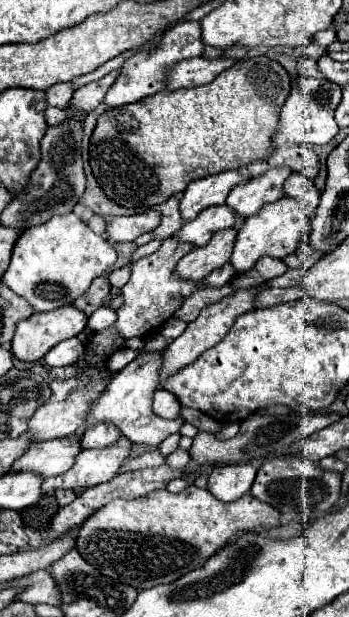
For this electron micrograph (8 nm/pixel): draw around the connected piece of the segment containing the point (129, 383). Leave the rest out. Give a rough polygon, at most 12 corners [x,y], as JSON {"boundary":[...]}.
{"boundary":[[143,352],[89,406],[89,426],[115,426],[159,446],[183,418],[151,410],[163,352]]}

